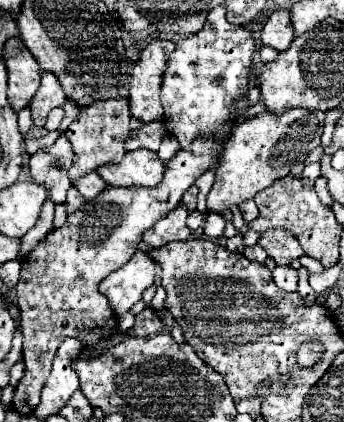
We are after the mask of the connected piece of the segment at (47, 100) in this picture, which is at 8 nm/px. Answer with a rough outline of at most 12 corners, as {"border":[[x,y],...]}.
{"border":[[41,74],[41,86],[29,102],[33,124],[43,128],[47,114],[63,106],[57,76]]}

